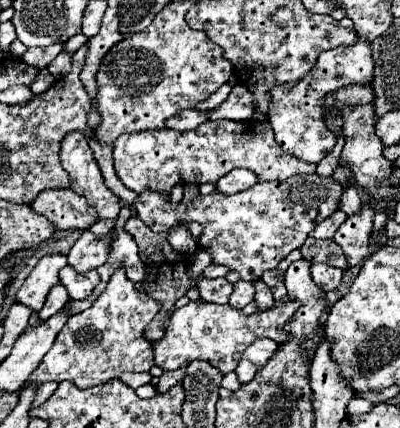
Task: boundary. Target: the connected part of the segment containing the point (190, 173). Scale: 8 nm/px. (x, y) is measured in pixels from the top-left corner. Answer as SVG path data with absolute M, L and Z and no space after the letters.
M257 119L249 121L207 121L191 131L139 131L121 135L115 141L115 171L123 185L135 193L143 189L159 189L171 193L175 183L211 183L219 181L225 173L235 167L245 167L253 171L259 181L285 181L291 175L315 173L313 163L305 163L291 153L283 151L273 135L269 121L261 123Z

